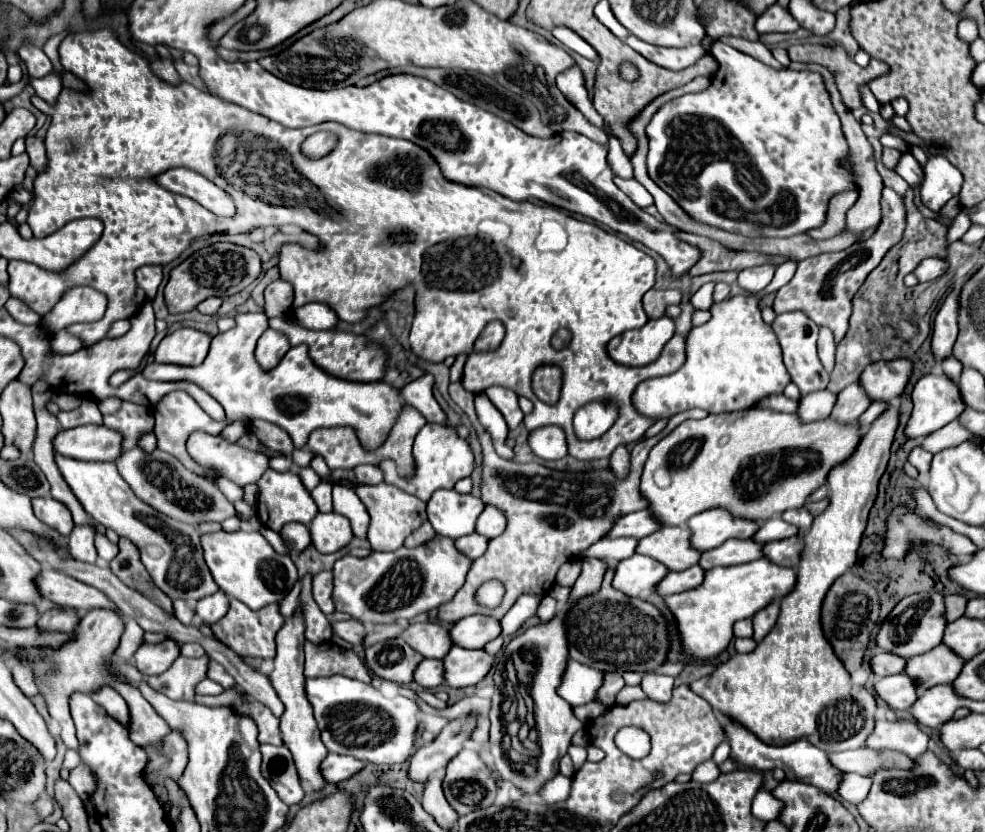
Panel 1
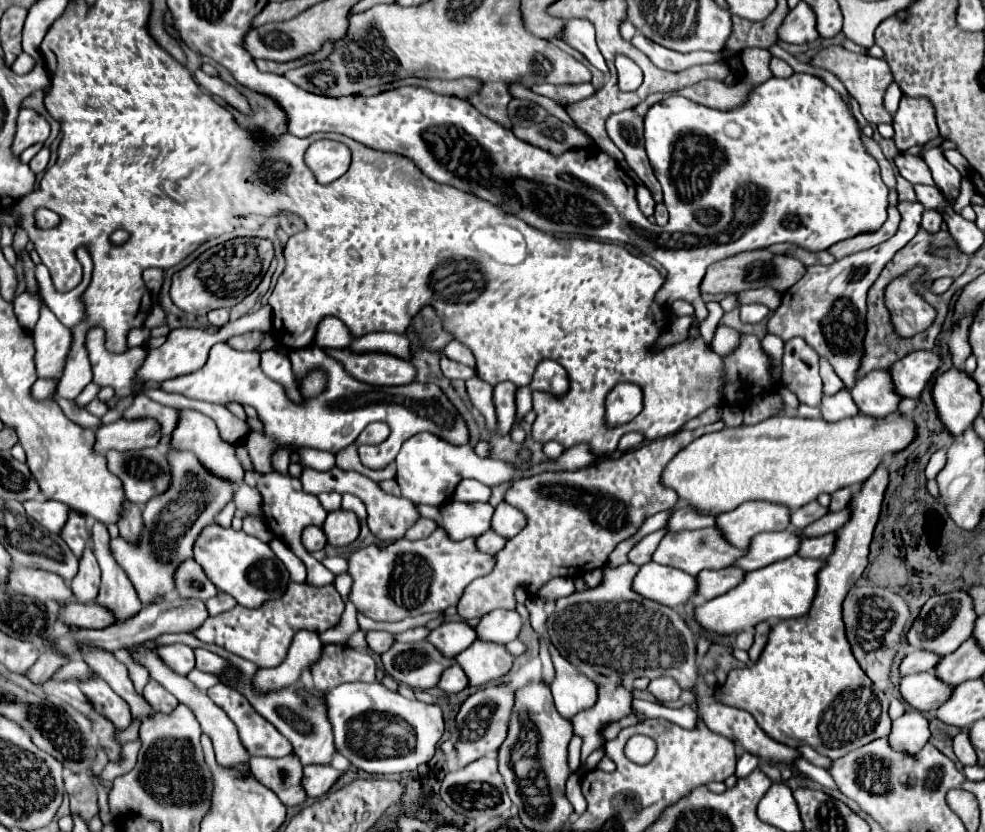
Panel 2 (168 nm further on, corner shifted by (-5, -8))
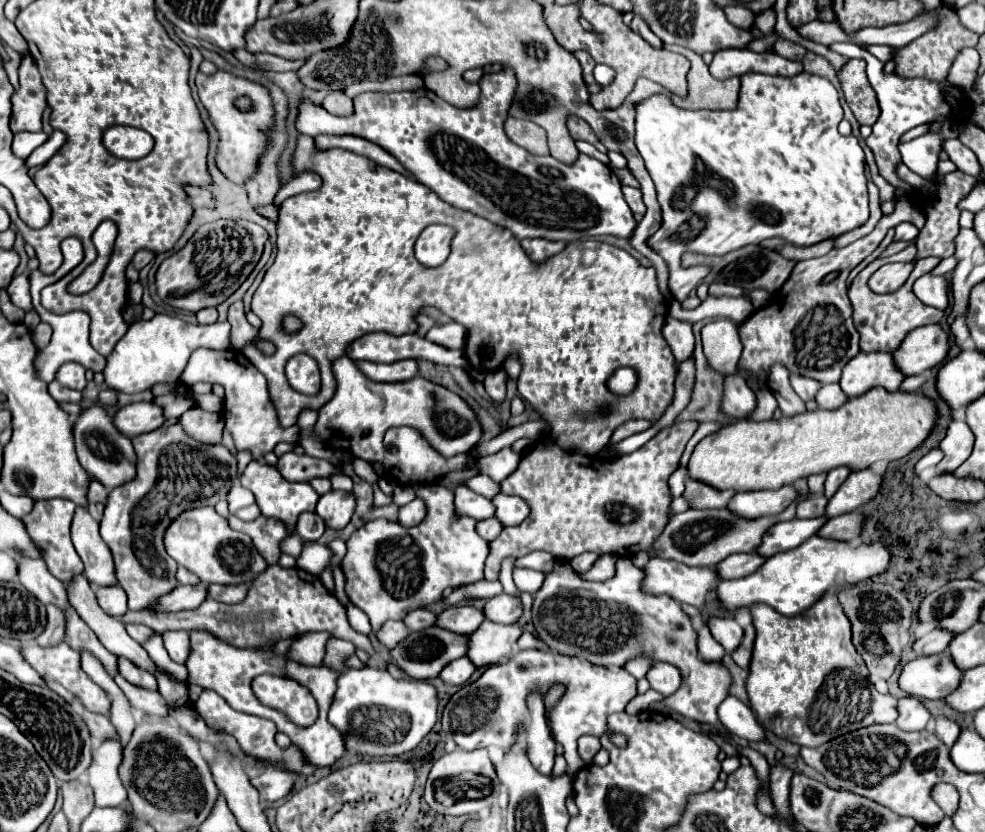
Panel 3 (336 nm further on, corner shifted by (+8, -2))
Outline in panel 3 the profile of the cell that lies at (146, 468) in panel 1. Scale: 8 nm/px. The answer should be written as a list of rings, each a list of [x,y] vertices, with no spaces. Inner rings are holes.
[[[94,405],[76,419],[74,441],[80,465],[84,465],[84,469],[106,489],[120,487],[136,477],[136,451],[132,449],[132,441],[116,431],[116,427],[112,425],[112,417],[104,411],[104,407]]]

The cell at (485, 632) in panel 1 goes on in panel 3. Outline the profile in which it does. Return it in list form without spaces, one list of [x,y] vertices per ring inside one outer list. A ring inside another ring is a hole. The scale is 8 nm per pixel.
[[[496,595],[492,599],[486,601],[484,605],[484,617],[488,621],[496,621],[502,625],[510,625],[516,623],[522,615],[522,603],[520,597],[512,597],[512,595]]]

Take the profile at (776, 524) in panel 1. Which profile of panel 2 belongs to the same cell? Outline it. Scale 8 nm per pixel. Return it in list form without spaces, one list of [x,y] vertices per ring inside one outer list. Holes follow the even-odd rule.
[[[849,505],[845,509],[841,509],[841,511],[827,513],[825,517],[817,519],[817,523],[811,523],[803,531],[805,531],[807,537],[817,537],[817,535],[825,535],[825,533],[833,533],[833,531],[841,529],[847,521],[849,521]]]

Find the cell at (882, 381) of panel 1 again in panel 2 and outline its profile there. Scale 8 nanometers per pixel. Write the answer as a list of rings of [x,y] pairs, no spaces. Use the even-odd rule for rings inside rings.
[[[935,349],[931,351],[911,351],[891,367],[891,377],[901,397],[917,399],[919,393],[929,383],[931,375],[939,369],[941,357]]]

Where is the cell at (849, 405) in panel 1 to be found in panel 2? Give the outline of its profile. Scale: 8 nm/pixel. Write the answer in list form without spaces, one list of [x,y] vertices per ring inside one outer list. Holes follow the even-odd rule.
[[[875,369],[861,377],[851,389],[851,397],[859,411],[873,417],[885,417],[897,411],[901,395],[895,391],[889,369]]]

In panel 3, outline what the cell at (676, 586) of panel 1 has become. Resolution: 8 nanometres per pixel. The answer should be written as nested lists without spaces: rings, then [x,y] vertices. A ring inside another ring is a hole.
[[[736,553],[720,561],[720,565],[716,565],[714,569],[720,579],[738,579],[754,573],[762,563],[764,563],[764,557],[756,553]]]

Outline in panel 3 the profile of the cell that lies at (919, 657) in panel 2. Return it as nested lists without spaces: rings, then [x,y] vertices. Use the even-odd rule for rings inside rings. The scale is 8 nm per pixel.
[[[934,629],[928,635],[916,639],[912,649],[914,649],[916,655],[936,655],[936,653],[942,653],[948,647],[950,639],[952,639],[952,633],[942,631],[942,629]]]

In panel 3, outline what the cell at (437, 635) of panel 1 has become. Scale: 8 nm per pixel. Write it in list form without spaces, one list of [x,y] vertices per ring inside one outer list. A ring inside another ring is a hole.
[[[458,605],[458,607],[448,607],[442,613],[438,613],[436,623],[442,629],[452,629],[452,633],[472,633],[480,623],[484,621],[482,609],[470,607],[470,605]]]

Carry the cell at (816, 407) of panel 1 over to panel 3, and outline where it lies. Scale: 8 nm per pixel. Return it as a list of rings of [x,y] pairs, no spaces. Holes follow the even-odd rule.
[[[838,383],[832,385],[822,385],[820,391],[816,393],[816,403],[820,409],[838,409],[840,405],[844,405],[848,397],[842,393]]]

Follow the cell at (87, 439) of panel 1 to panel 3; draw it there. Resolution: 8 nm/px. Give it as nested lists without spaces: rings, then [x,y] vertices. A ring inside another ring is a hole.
[[[142,401],[142,403],[130,403],[130,405],[120,407],[114,413],[112,421],[120,433],[132,439],[136,435],[158,429],[164,423],[164,415],[160,407]]]

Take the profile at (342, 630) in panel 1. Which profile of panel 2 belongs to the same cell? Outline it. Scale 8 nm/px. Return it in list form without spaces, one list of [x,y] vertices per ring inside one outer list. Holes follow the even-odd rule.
[[[367,631],[367,645],[379,655],[389,651],[393,643],[395,643],[395,635],[389,631]]]

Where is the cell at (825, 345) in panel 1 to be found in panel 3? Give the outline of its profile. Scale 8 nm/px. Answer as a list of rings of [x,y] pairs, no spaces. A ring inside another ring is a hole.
[[[800,375],[790,377],[790,381],[792,381],[792,387],[796,389],[796,393],[798,393],[804,401],[814,399],[816,391],[822,387],[820,381],[812,381],[812,379],[808,379],[808,377],[800,377]]]

